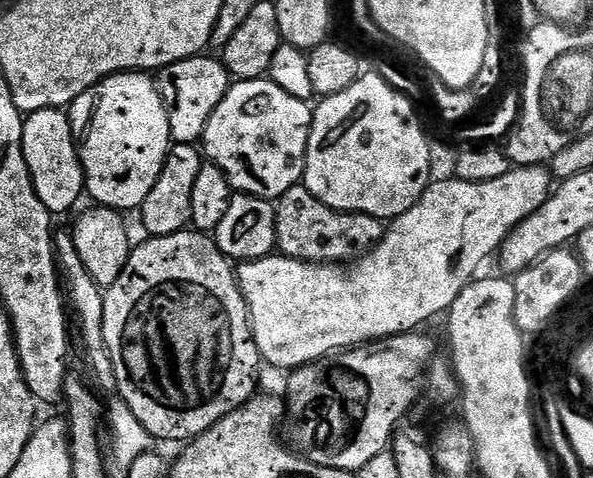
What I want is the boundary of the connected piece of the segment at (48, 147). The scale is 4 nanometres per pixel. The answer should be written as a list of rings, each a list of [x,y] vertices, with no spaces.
[[[61,108],[36,110],[35,113],[25,118],[25,123],[23,124],[23,156],[27,160],[27,168],[33,177],[35,192],[39,196],[39,200],[43,200],[45,209],[53,216],[67,213],[80,200],[81,194],[83,198],[86,193],[85,169],[81,163],[79,138],[75,133],[75,122],[72,117],[69,119],[65,114],[68,113]]]

